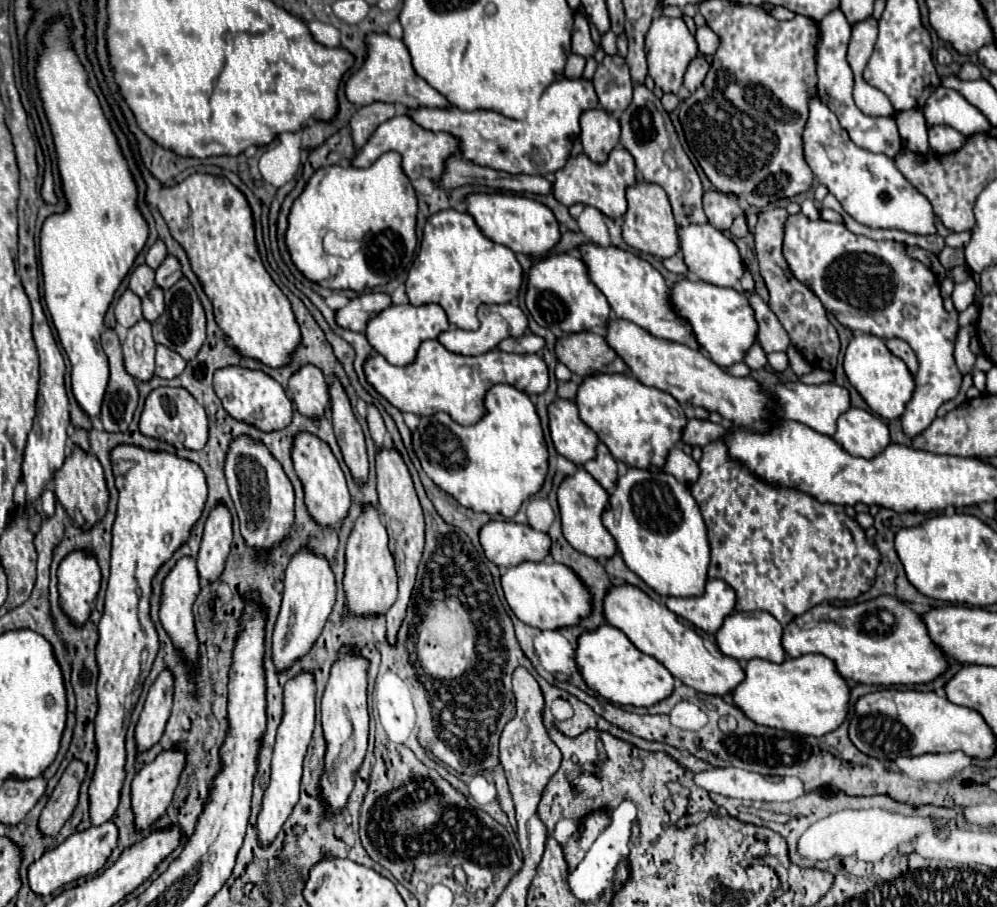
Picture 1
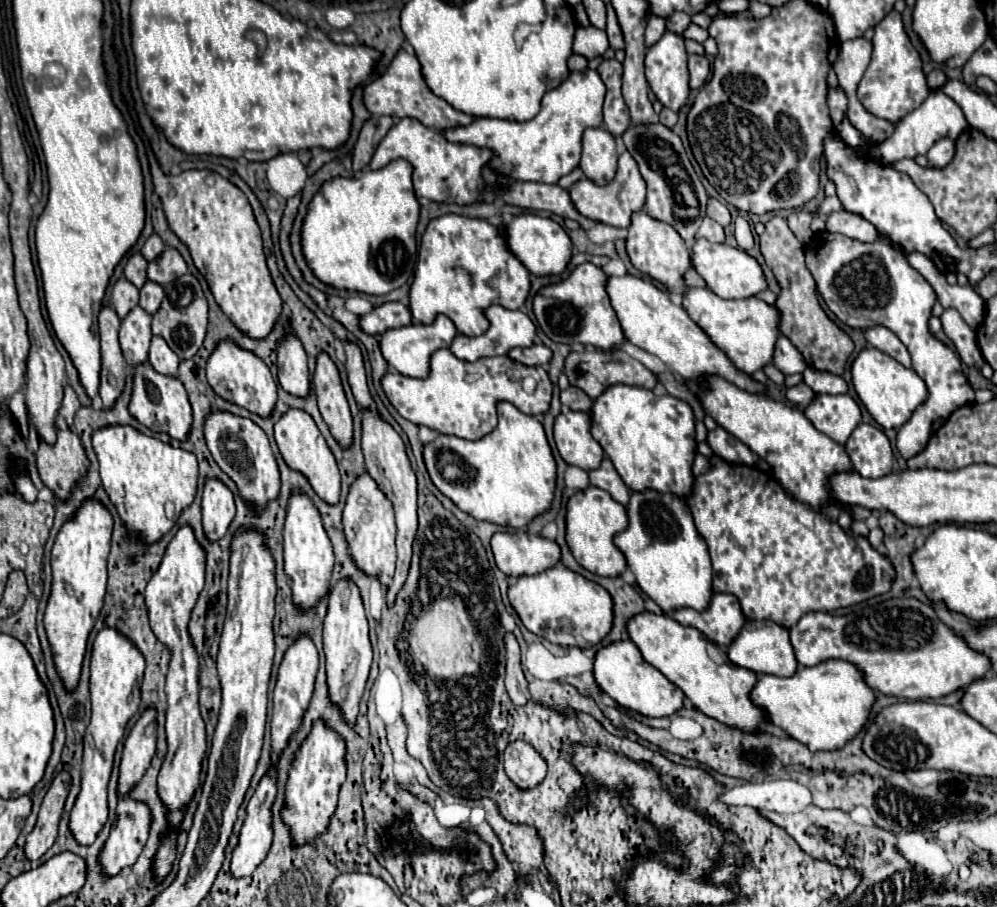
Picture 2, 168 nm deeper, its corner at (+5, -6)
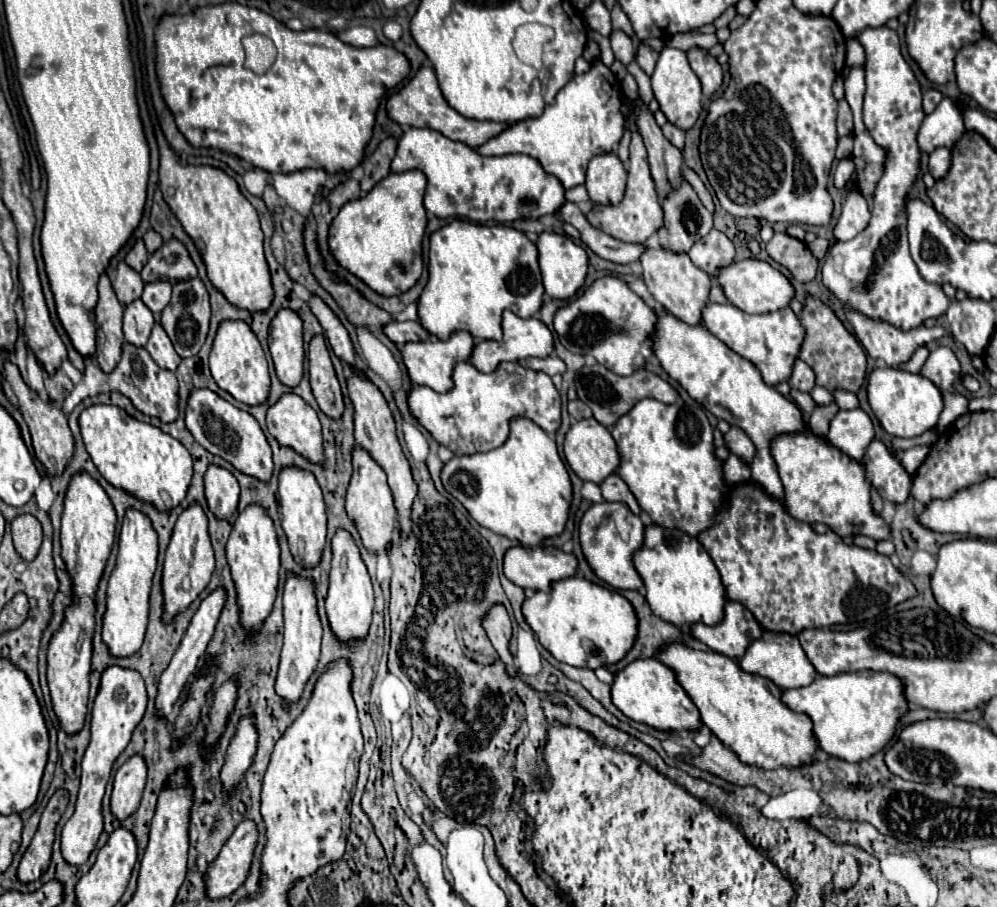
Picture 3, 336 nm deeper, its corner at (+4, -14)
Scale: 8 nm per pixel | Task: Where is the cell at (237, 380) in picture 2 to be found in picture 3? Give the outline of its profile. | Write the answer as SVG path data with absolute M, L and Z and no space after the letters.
M223 320L217 328L217 336L213 340L211 356L209 356L209 368L219 384L219 388L227 390L233 398L245 404L261 404L269 396L269 372L267 372L267 360L265 352L253 334L251 326L245 320Z

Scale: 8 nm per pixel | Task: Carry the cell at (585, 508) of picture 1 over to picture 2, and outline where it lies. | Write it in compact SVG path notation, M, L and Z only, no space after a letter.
M588 486L574 496L570 496L566 504L566 542L578 560L588 572L598 576L618 576L626 568L624 554L614 546L614 534L622 532L628 526L626 508L610 498L608 492Z

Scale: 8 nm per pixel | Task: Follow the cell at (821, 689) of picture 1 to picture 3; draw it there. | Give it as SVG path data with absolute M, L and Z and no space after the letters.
M873 670L815 678L805 688L785 690L783 702L795 712L811 716L813 732L823 752L847 762L867 760L883 750L895 736L899 720L909 712L901 678L891 672Z

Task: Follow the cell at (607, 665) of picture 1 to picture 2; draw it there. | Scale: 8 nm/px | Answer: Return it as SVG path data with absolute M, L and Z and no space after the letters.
M630 640L610 642L602 646L594 656L594 680L596 684L618 702L618 706L624 706L628 710L634 710L642 716L670 716L678 708L682 708L684 692L674 686L662 672L658 672L652 664L642 660L638 648Z

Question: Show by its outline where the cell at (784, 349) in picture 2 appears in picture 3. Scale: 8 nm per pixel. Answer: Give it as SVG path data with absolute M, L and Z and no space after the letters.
M797 360L789 384L791 384L791 388L795 388L795 390L811 392L813 386L815 386L815 374L813 374L813 370L811 370L803 360Z

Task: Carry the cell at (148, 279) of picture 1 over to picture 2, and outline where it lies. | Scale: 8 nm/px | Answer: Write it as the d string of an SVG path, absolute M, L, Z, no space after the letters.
M134 254L128 258L128 264L124 268L124 276L128 282L132 282L136 288L142 288L148 278L146 278L146 266L148 262L142 258L142 254Z

